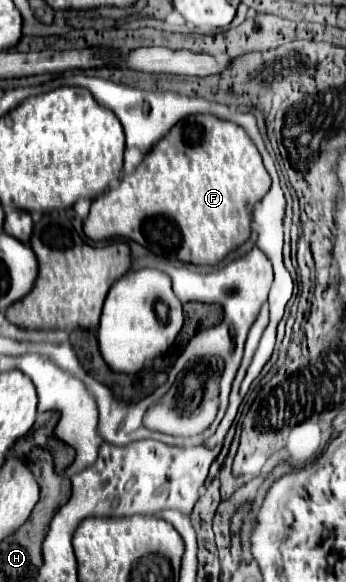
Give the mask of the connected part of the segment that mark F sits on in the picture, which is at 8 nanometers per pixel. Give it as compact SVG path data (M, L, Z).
M197 114L181 120L161 142L157 142L137 170L123 176L115 190L93 200L91 212L83 222L83 232L91 240L123 236L157 252L157 256L177 258L195 266L213 266L249 240L251 210L269 188L271 176L247 132L233 122L209 114Z

